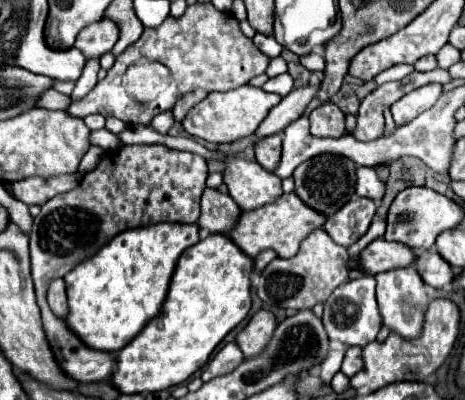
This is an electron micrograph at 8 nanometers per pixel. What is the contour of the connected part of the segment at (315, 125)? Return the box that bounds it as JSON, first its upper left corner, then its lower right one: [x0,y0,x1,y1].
[309,101,346,138]

